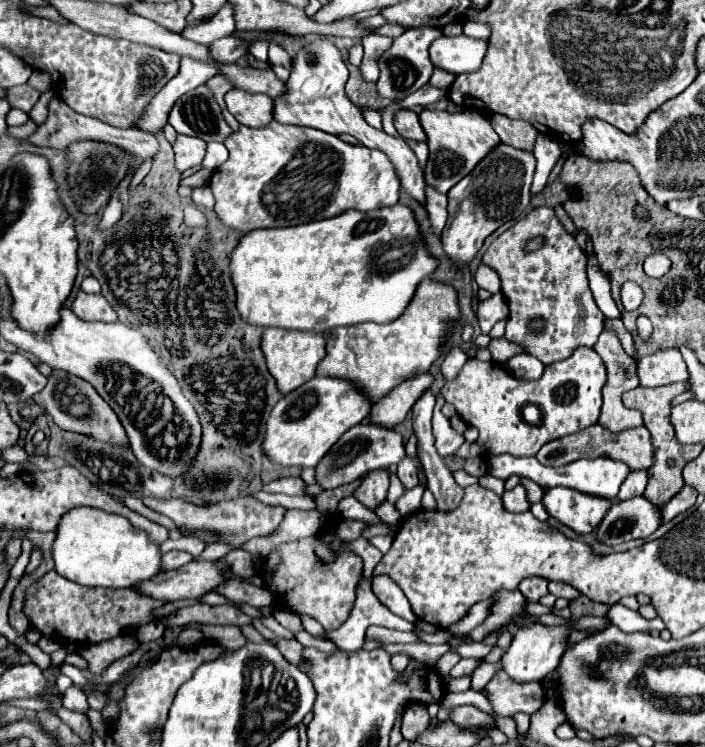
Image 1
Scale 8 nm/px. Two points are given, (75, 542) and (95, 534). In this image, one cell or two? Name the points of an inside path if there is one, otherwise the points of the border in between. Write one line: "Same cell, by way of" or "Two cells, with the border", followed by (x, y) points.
Same cell, by way of (86, 541)

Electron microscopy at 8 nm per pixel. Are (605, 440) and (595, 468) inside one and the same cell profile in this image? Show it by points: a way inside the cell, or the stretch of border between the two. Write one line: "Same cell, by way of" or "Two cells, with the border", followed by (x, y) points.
Two cells, with the border (536, 456), (539, 463), (545, 465), (545, 467), (561, 467), (580, 459), (606, 456), (626, 463), (631, 470)

